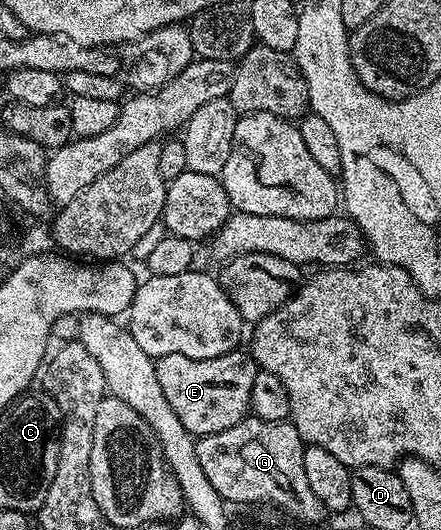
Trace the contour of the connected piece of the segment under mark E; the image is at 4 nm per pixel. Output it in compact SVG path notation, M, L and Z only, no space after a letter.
M234 352L211 360L191 360L191 356L163 356L156 359L159 388L179 416L183 428L194 436L204 436L235 428L250 413L251 384L259 369L248 353Z

